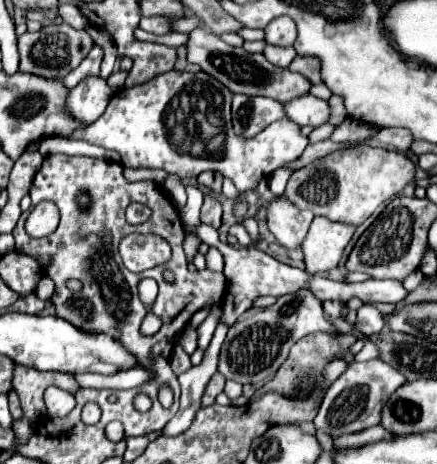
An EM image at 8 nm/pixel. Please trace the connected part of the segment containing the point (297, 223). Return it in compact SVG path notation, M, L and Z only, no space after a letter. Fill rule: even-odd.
M283 194L275 196L267 206L267 226L287 248L295 248L303 242L313 218L314 214L309 210L295 210Z

